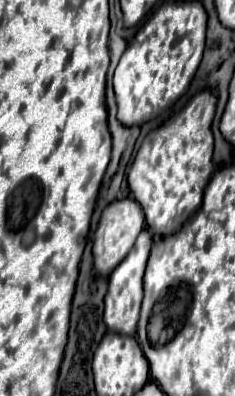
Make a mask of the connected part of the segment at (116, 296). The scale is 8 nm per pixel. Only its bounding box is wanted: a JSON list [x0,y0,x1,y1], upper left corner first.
[104,229,154,335]

